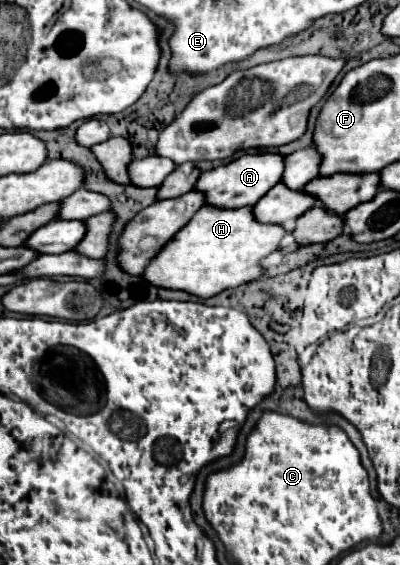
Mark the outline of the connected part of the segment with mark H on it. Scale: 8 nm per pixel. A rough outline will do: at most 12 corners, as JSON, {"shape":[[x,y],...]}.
{"shape":[[204,205],[142,279],[200,299],[264,273],[286,231]]}

